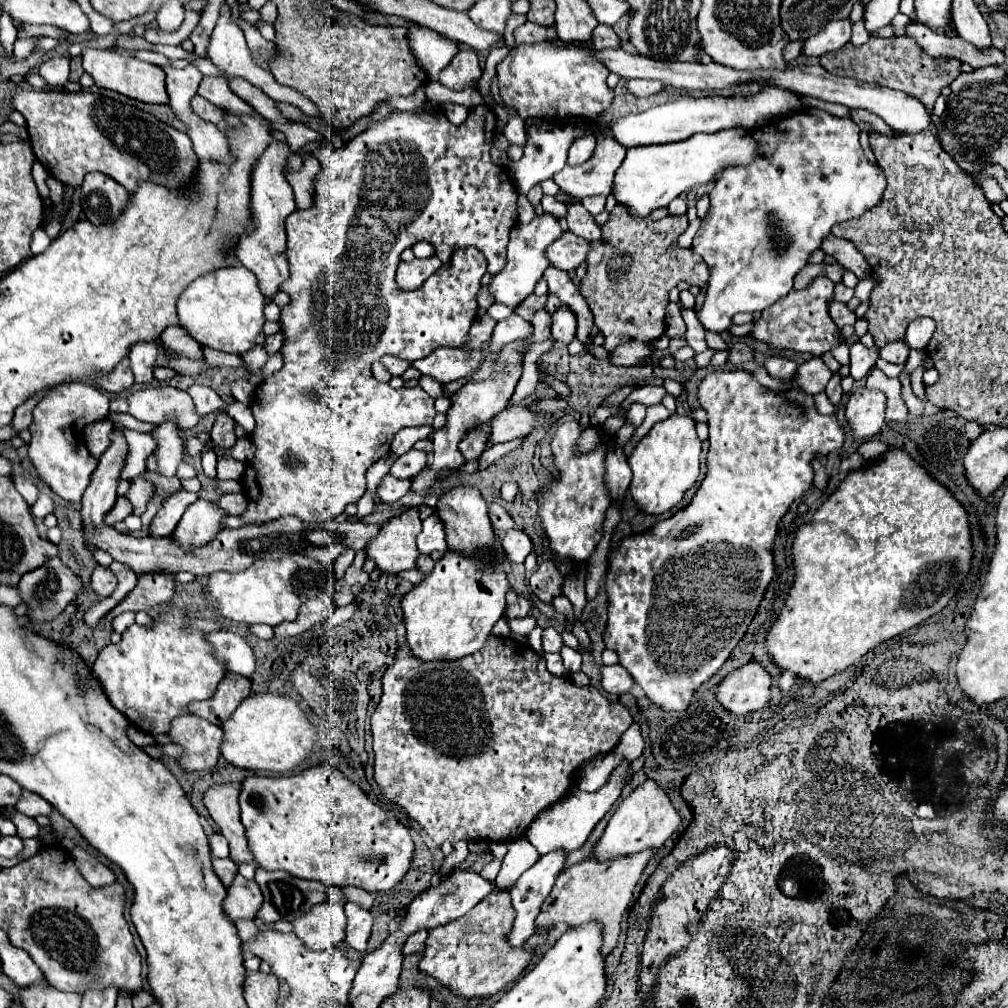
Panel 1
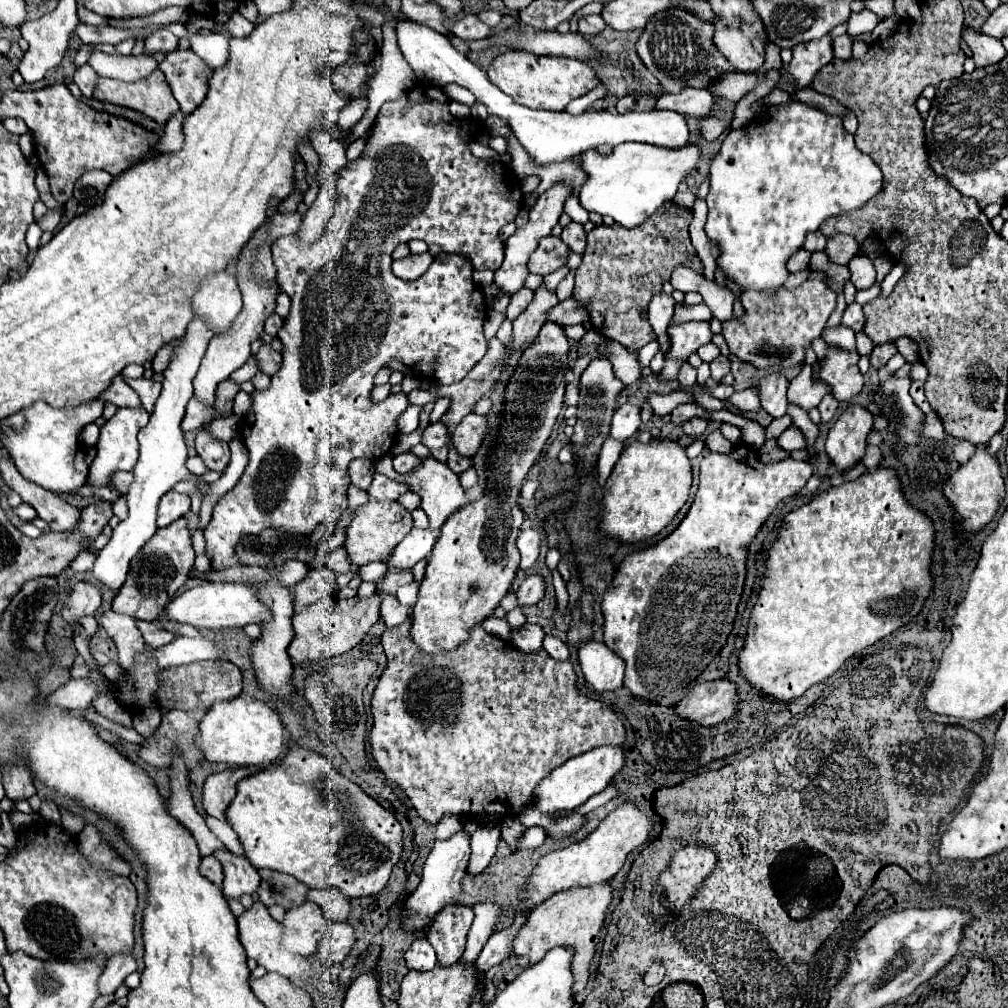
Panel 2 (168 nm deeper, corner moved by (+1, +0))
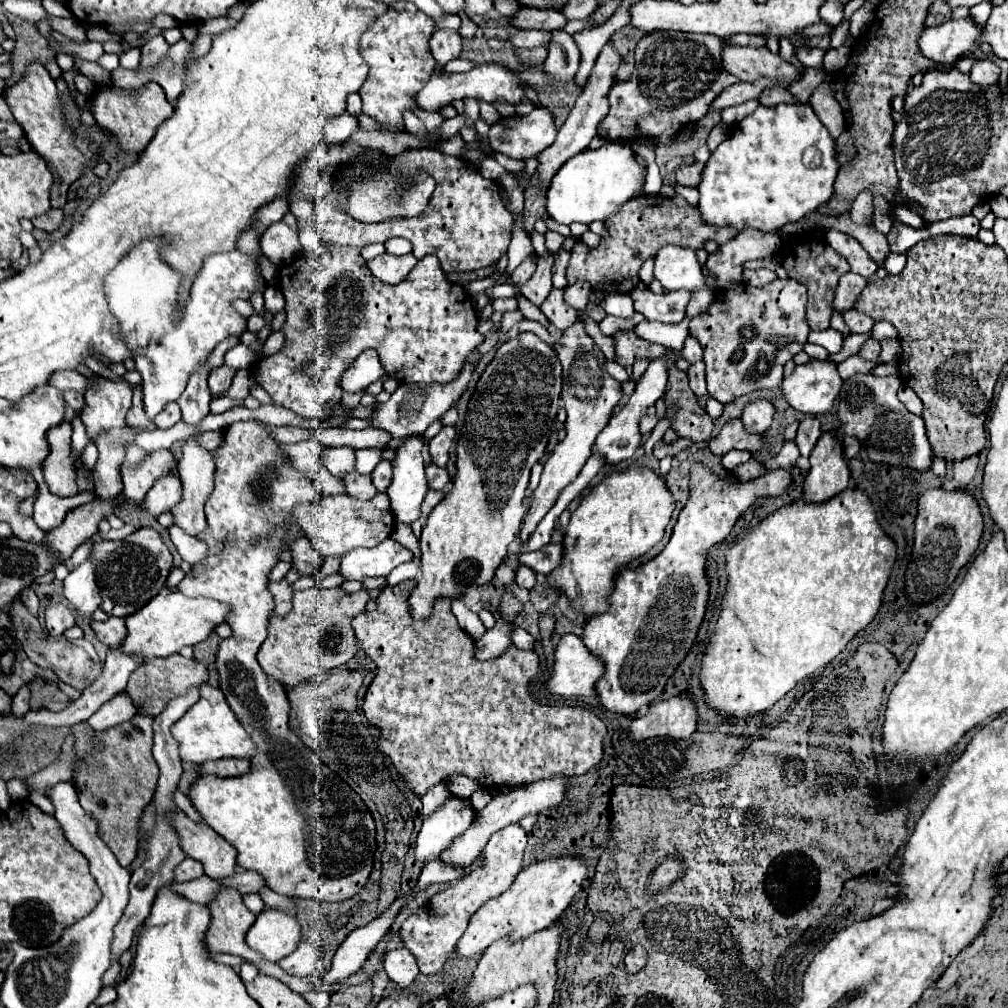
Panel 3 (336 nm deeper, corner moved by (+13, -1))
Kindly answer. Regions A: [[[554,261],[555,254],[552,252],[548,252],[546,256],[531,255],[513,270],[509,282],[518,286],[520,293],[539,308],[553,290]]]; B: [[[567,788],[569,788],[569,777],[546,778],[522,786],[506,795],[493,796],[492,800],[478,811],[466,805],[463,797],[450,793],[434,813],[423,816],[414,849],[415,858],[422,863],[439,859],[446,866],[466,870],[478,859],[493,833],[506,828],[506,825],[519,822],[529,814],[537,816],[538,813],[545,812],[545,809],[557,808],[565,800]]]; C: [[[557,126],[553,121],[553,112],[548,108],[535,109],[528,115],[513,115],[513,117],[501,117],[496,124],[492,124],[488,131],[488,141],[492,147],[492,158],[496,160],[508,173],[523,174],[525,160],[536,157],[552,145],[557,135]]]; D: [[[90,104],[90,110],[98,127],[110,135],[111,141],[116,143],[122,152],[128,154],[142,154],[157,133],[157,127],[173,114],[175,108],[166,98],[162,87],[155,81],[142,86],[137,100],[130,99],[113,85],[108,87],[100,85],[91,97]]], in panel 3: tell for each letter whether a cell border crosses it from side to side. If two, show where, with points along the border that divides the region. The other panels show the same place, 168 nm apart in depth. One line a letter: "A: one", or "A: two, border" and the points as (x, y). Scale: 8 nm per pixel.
A: two, border (533, 255), (535, 269), (520, 287)
B: two, border (475, 810), (471, 822), (439, 855), (439, 858)
C: two, border (492, 153), (502, 152), (512, 158), (519, 158), (524, 161)
D: one

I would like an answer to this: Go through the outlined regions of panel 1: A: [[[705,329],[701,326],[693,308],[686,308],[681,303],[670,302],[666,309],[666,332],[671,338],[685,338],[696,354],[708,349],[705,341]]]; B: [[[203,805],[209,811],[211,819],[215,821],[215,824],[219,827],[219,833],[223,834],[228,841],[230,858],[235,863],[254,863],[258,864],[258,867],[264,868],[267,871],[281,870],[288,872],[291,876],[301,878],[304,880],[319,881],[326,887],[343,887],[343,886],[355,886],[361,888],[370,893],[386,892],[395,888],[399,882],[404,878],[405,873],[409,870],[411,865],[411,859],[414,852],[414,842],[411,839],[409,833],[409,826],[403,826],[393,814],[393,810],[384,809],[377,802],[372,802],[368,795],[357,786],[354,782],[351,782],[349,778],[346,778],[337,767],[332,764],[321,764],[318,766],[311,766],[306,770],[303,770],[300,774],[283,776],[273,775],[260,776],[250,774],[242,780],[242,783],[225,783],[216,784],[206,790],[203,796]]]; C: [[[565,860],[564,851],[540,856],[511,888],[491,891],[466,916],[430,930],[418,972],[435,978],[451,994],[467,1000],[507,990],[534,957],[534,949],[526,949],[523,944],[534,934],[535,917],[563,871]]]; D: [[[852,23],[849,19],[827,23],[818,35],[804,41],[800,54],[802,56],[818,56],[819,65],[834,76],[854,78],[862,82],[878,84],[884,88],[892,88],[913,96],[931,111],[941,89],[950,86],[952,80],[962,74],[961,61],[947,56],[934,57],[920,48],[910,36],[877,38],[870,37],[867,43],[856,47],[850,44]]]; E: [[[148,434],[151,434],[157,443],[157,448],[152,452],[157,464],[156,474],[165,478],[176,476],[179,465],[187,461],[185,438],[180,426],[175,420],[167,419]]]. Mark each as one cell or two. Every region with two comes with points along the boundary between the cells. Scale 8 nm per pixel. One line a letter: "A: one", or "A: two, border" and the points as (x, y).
A: two, border (681, 304), (680, 317), (685, 324), (685, 335)
B: two, border (241, 784), (237, 798), (239, 817), (244, 827), (248, 851), (254, 860)
C: two, border (508, 890), (507, 895), (514, 915), (504, 938), (509, 946), (522, 945)
D: two, border (848, 42), (841, 48), (828, 51), (819, 56)
E: one

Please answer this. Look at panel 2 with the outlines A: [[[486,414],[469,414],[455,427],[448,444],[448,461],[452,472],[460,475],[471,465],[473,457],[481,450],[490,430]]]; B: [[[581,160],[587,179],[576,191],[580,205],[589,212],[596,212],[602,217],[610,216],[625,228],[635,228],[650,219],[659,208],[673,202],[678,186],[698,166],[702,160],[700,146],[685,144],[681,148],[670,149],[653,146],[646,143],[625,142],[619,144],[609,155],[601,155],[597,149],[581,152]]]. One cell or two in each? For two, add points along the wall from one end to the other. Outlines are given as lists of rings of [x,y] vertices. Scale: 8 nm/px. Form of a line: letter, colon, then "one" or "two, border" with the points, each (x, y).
A: two, border (450, 443), (463, 455), (472, 457)
B: one

